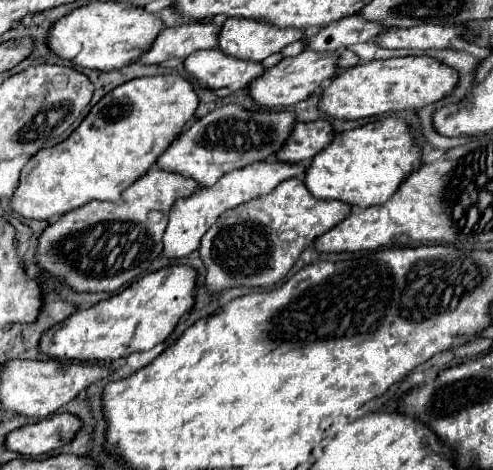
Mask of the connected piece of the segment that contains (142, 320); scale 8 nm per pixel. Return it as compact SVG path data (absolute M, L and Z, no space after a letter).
M173 264L157 272L145 274L123 292L97 302L87 310L77 310L63 322L63 326L53 326L39 340L39 352L63 362L111 362L129 356L131 352L151 350L155 344L163 342L179 318L193 306L195 270L189 266Z

